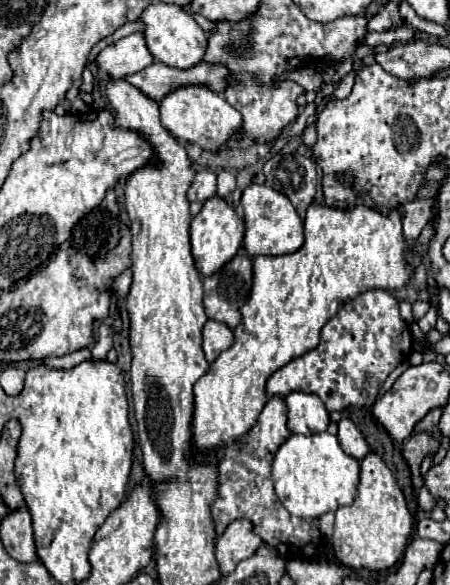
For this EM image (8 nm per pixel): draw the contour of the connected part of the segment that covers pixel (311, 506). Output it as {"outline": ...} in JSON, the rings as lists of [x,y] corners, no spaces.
{"outline":[[[318,432],[318,434],[310,434],[310,436],[292,434],[274,456],[272,482],[274,482],[278,500],[290,514],[302,516],[302,518],[318,518],[318,516],[326,514],[328,510],[336,512],[340,506],[350,506],[354,502],[356,490],[360,484],[360,462],[356,458],[344,454],[336,436],[332,436],[328,432]]]}

